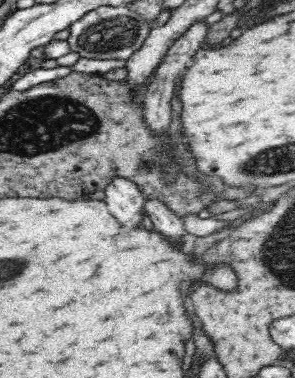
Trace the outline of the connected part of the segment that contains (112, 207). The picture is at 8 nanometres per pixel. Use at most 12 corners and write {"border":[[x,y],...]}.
{"border":[[117,176],[104,190],[124,233],[142,223],[145,199]]}

